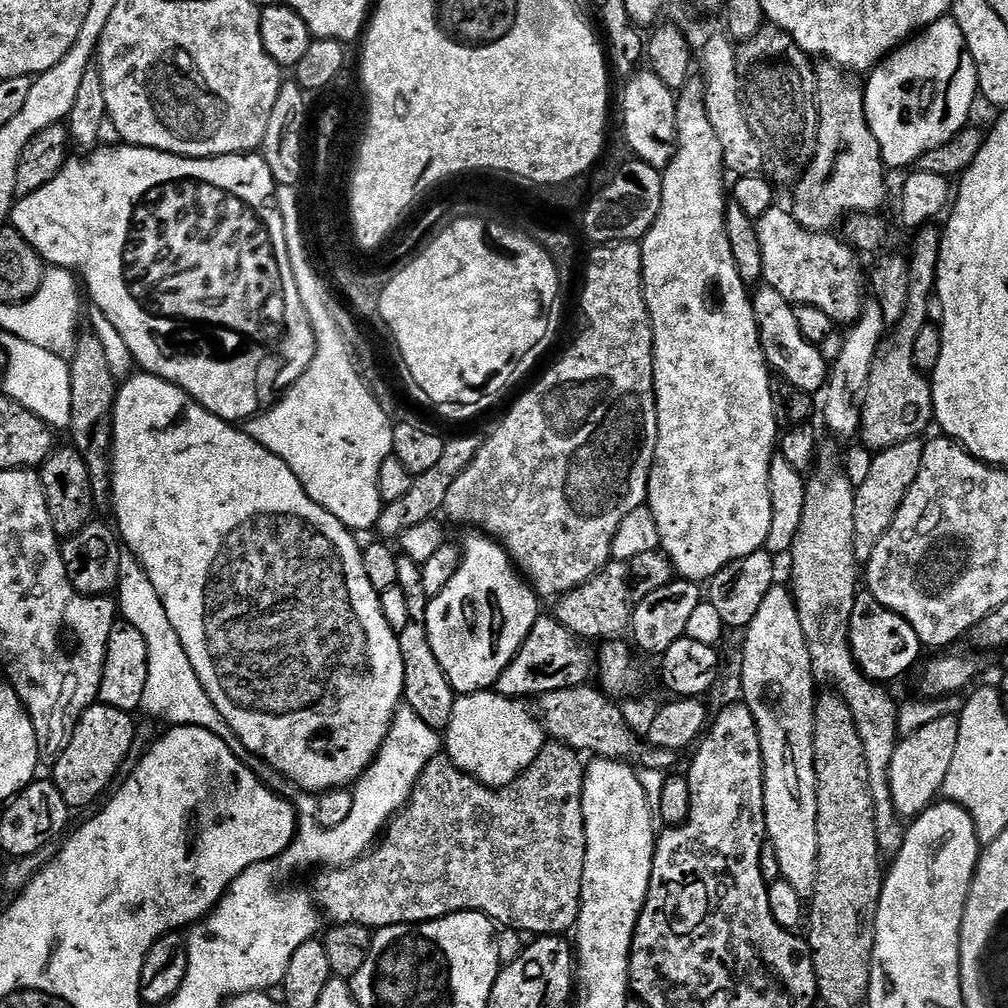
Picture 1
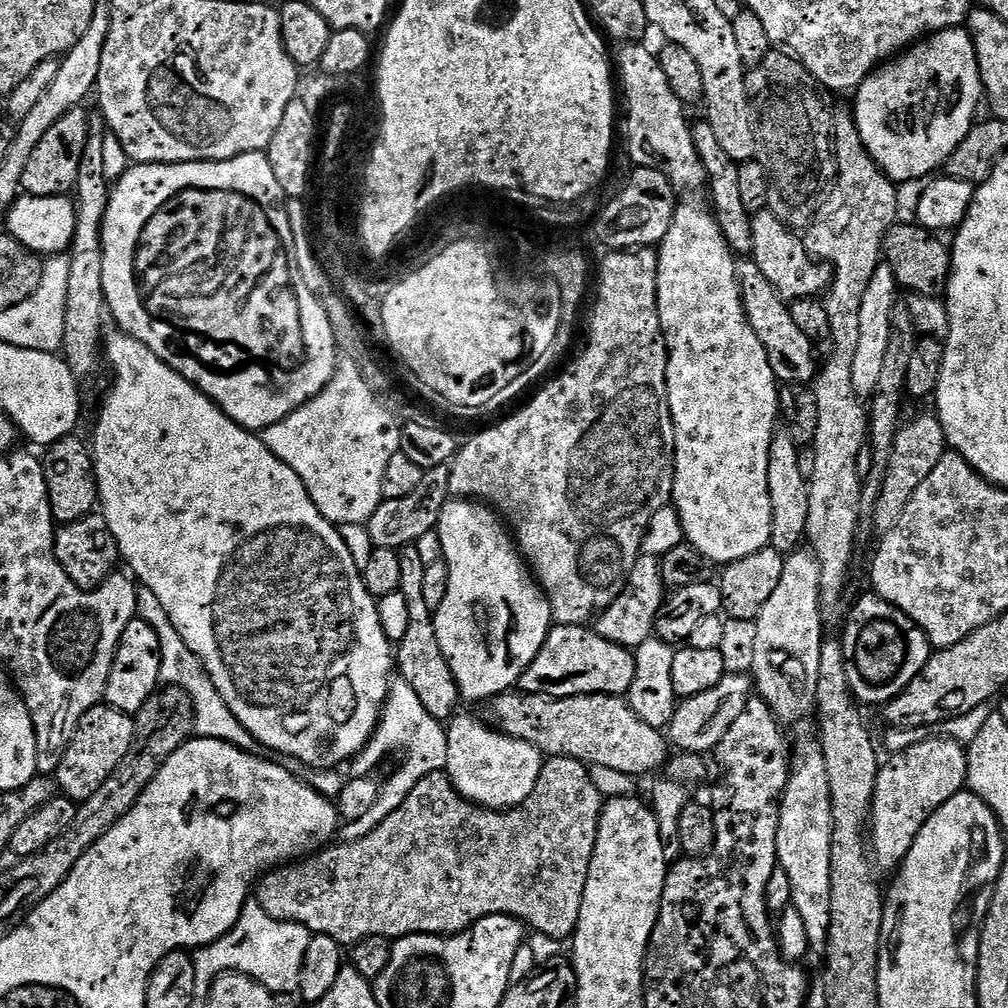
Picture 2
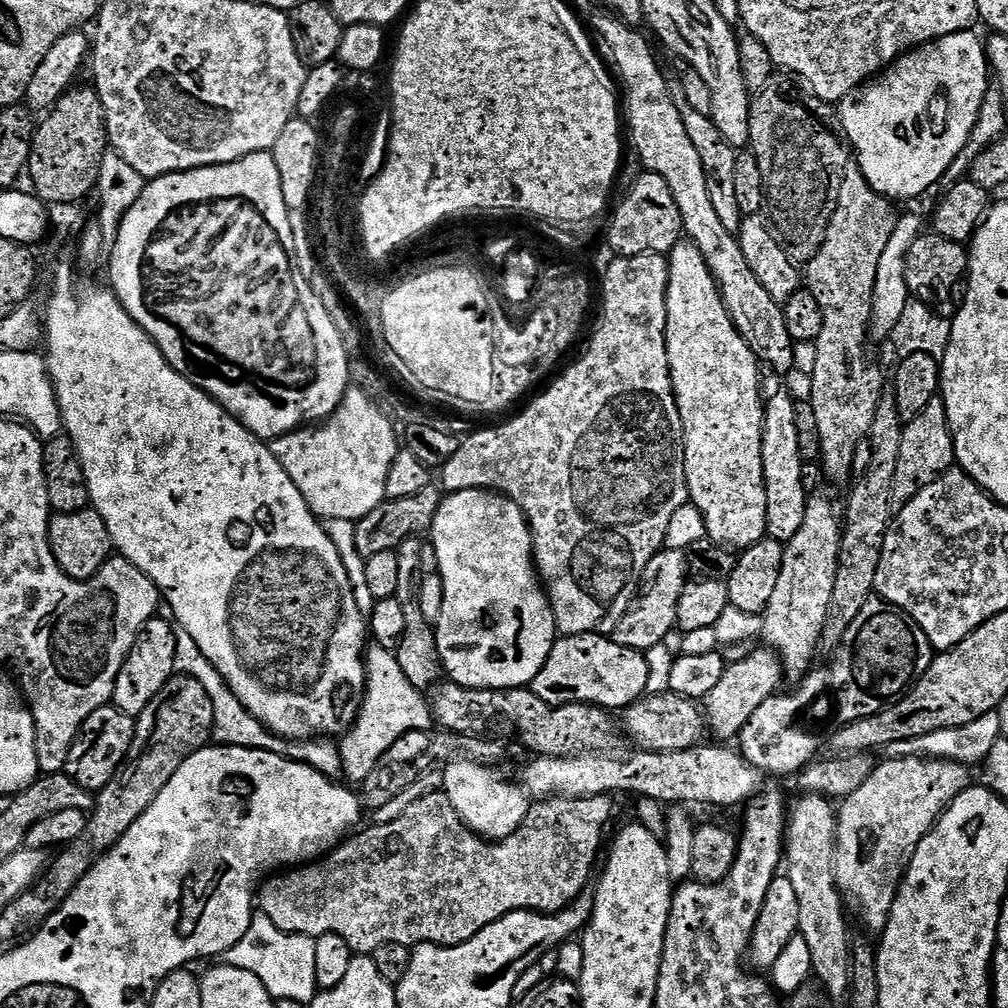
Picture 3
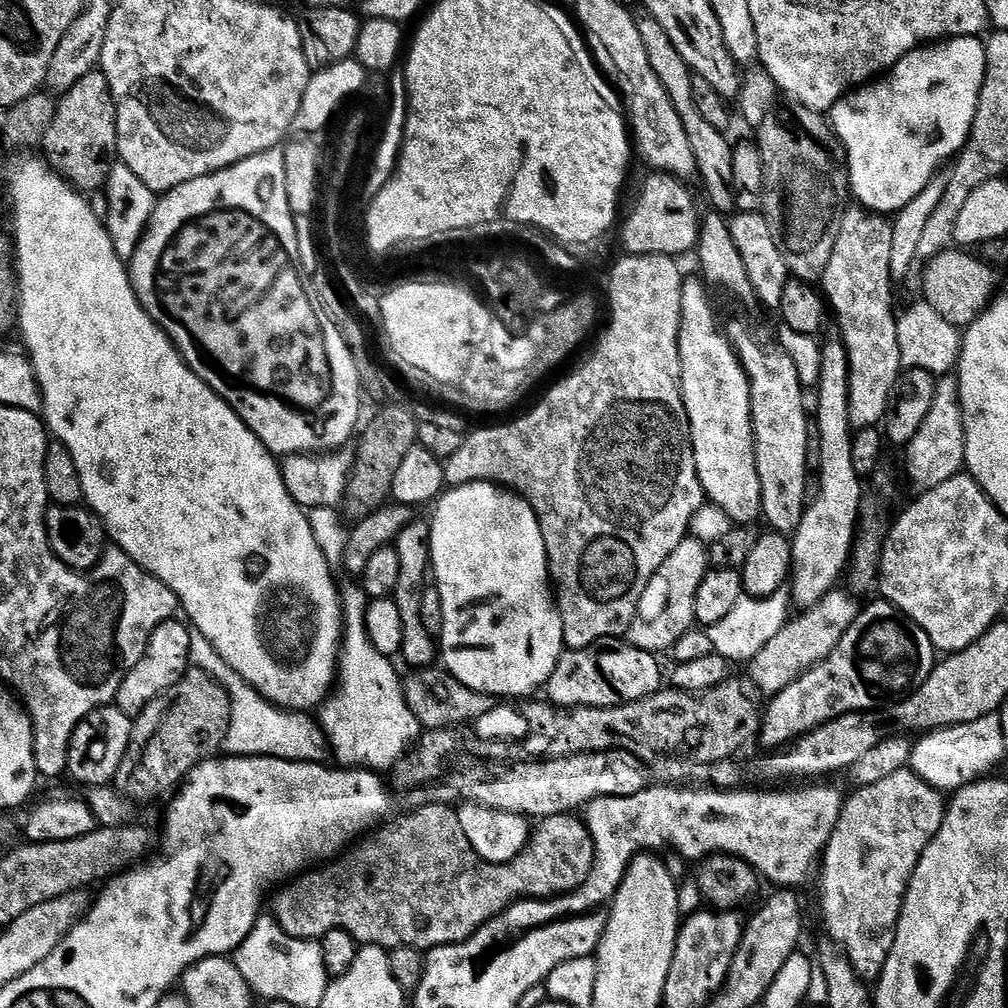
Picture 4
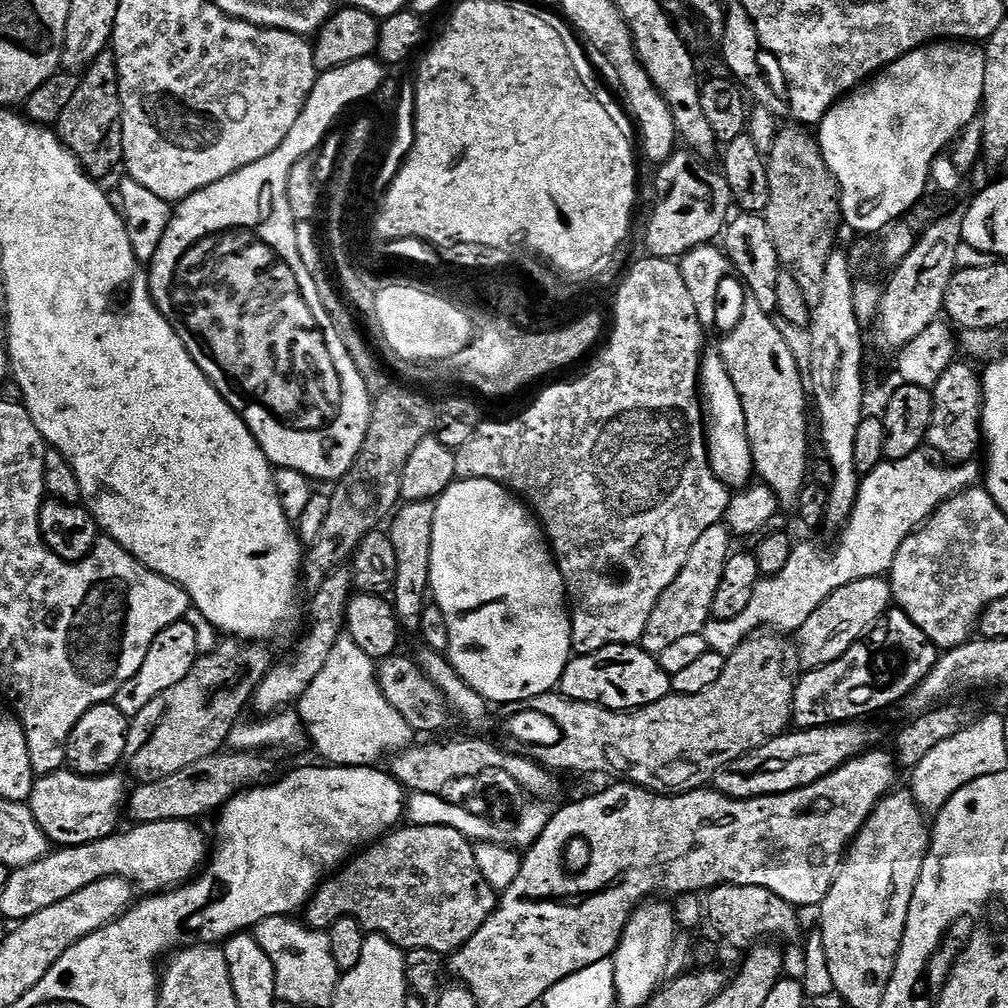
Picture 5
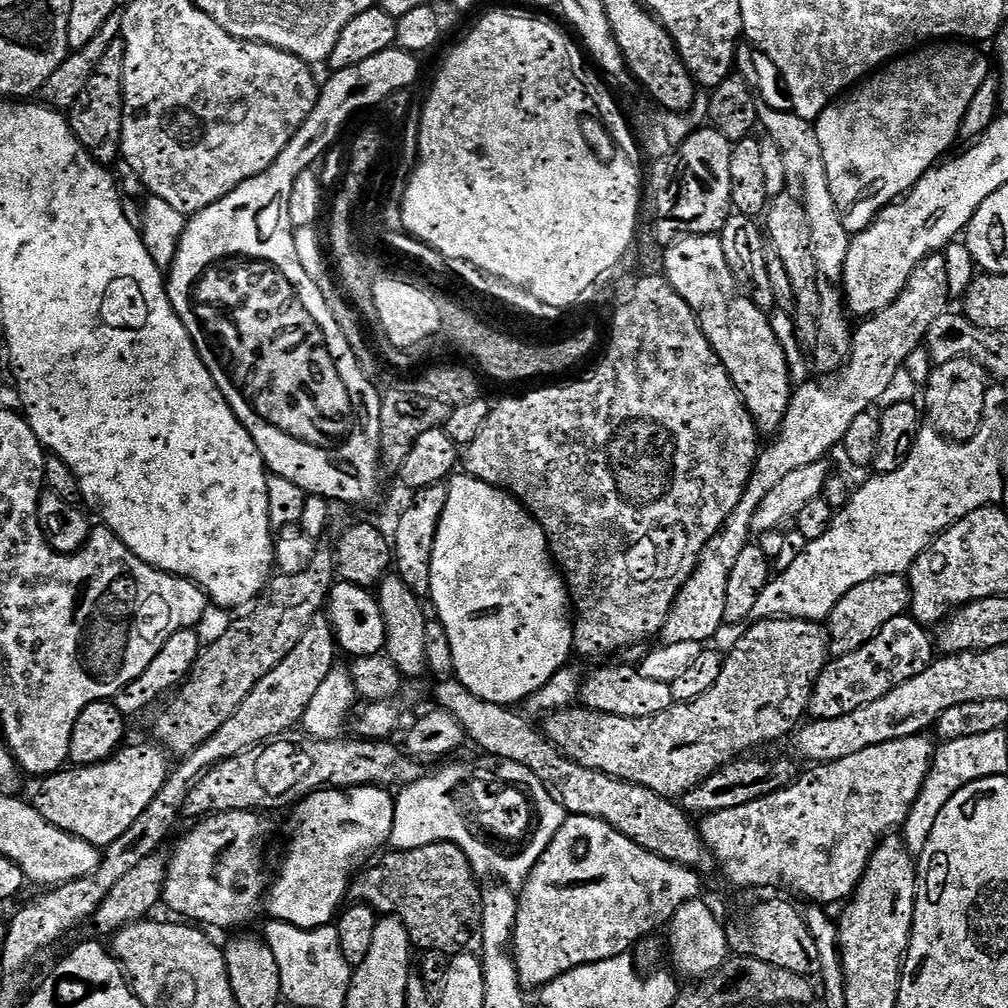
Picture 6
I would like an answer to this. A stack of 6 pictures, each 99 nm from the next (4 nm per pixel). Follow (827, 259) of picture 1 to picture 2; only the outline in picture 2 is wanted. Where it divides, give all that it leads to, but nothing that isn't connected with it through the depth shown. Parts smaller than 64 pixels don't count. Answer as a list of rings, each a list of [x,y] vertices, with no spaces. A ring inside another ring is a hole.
[[[765,210],[753,215],[752,230],[754,246],[751,259],[756,261],[758,270],[766,274],[770,286],[774,286],[776,293],[785,302],[816,298],[827,293],[828,286],[832,283],[831,267],[823,262],[817,262],[804,249],[803,239],[795,231],[789,230],[774,213]]]

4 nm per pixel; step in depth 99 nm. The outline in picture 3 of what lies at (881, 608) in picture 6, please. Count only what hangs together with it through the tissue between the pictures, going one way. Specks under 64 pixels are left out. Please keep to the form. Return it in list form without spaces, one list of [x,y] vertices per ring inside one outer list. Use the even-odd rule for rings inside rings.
[[[760,646],[757,652],[741,658],[737,664],[729,663],[722,674],[722,682],[710,690],[710,694],[702,701],[702,711],[709,733],[717,736],[720,742],[728,742],[732,736],[739,737],[740,731],[750,722],[750,714],[766,702],[766,698],[777,695],[781,691],[782,669],[780,658],[767,646]]]

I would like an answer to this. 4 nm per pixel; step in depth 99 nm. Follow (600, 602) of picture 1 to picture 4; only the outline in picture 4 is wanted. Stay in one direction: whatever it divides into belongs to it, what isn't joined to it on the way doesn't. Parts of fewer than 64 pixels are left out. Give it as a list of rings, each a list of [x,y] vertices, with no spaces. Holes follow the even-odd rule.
[[[686,538],[674,546],[674,554],[662,562],[660,569],[650,578],[646,590],[642,590],[642,598],[634,606],[636,617],[627,625],[627,643],[643,652],[667,653],[678,642],[678,638],[682,638],[682,634],[693,631],[698,586],[702,586],[709,571],[709,549],[701,540]]]

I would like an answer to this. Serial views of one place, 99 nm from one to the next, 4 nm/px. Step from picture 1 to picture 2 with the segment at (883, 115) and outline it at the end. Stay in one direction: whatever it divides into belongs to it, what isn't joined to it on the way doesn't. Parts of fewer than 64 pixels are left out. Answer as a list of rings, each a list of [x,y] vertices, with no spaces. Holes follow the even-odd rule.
[[[961,26],[933,32],[917,40],[903,54],[889,59],[872,71],[855,89],[854,96],[858,134],[876,165],[893,182],[923,181],[931,177],[935,168],[943,169],[947,159],[958,150],[959,143],[970,133],[977,119],[976,107],[982,104],[978,58],[971,34],[967,27]]]

